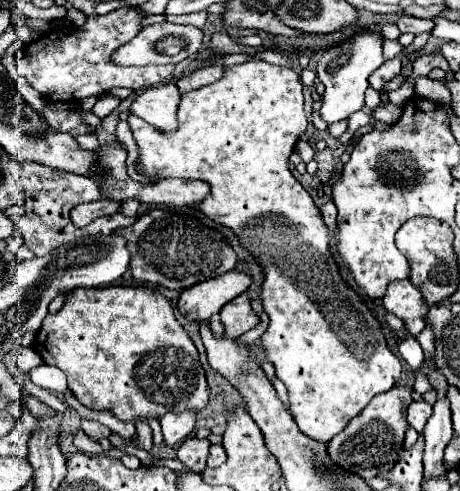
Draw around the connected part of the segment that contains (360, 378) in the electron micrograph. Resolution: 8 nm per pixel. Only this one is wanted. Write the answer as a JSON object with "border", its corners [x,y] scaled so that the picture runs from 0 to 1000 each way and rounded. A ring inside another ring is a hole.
{"border":[[[567,120],[537,124],[498,136],[472,169],[402,189],[385,222],[385,263],[372,275],[341,267],[293,234],[280,234],[276,251],[302,308],[293,328],[307,340],[302,352],[324,365],[398,360],[454,373],[459,389],[450,405],[415,422],[467,454],[498,462],[520,483],[528,507],[572,544],[576,572],[563,605],[572,633],[585,642],[585,666],[567,686],[567,707],[628,796],[633,845],[650,874],[685,898],[715,902],[820,800],[846,796],[867,776],[872,735],[841,707],[828,658],[798,617],[746,572],[737,540],[715,511],[715,470],[698,434],[676,397],[628,348],[628,316],[650,275],[667,263],[650,153],[628,136]]]}

